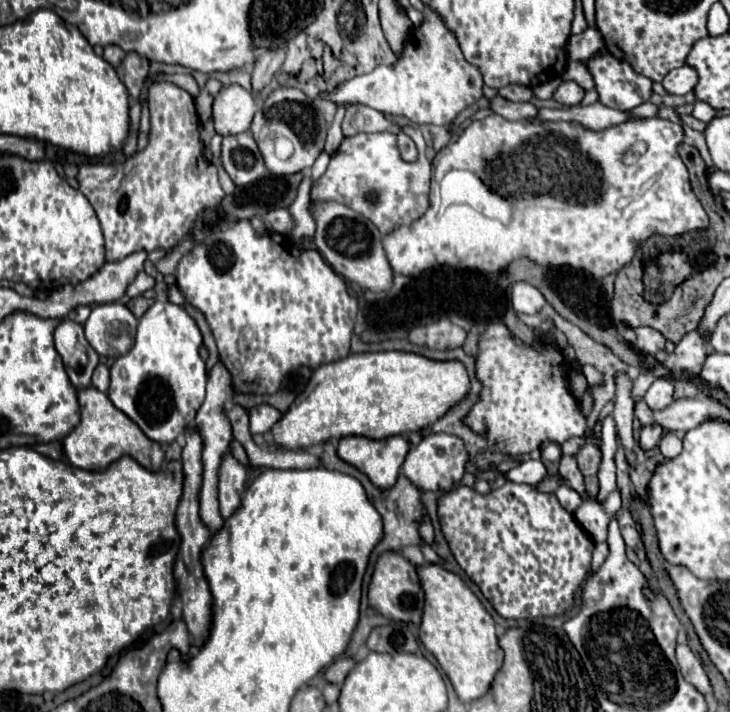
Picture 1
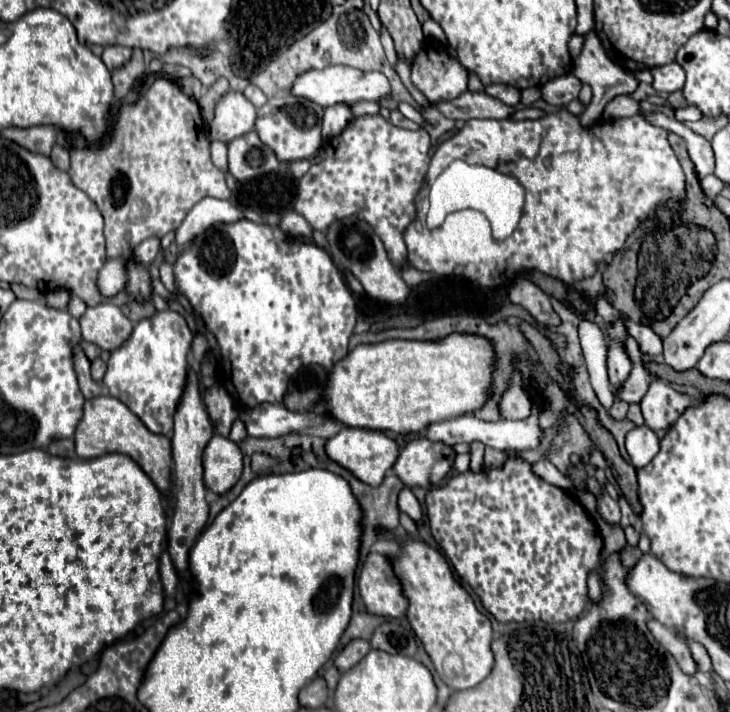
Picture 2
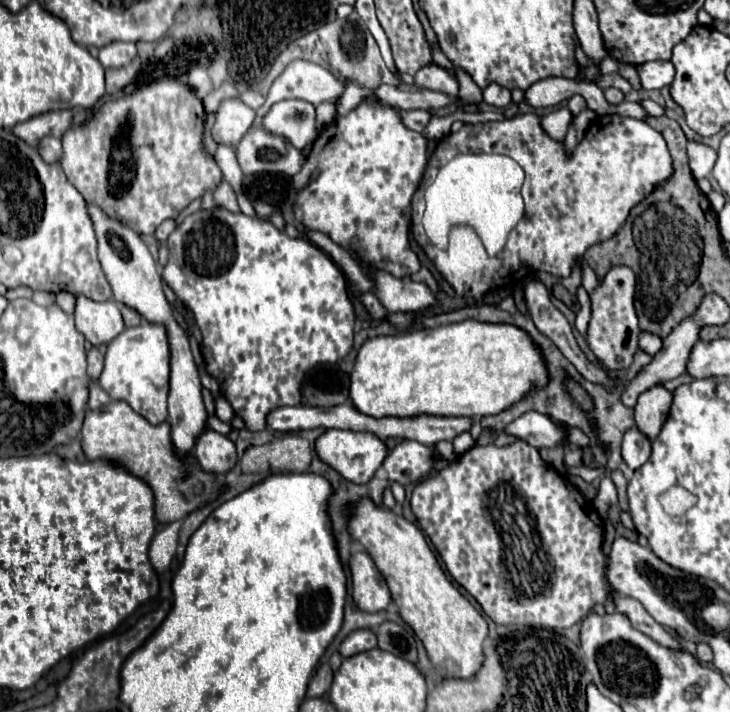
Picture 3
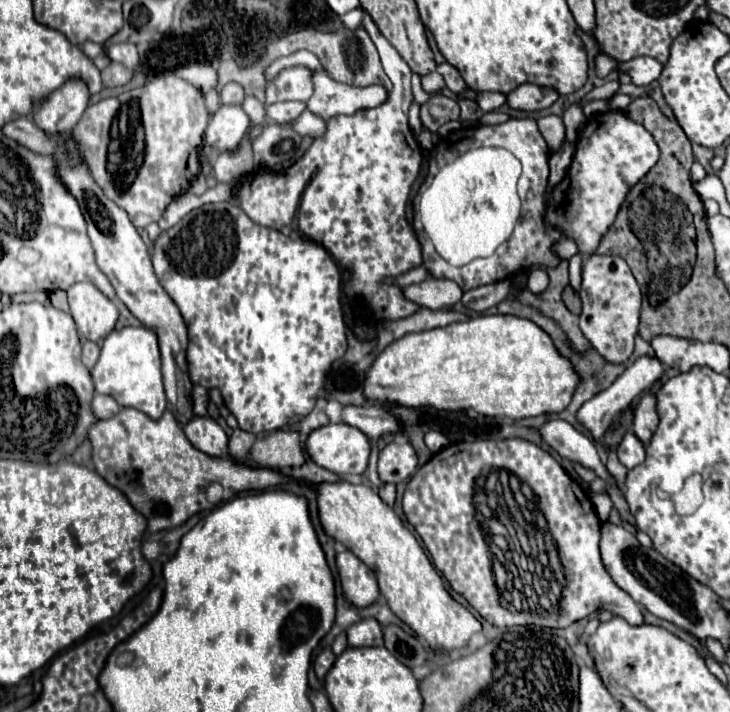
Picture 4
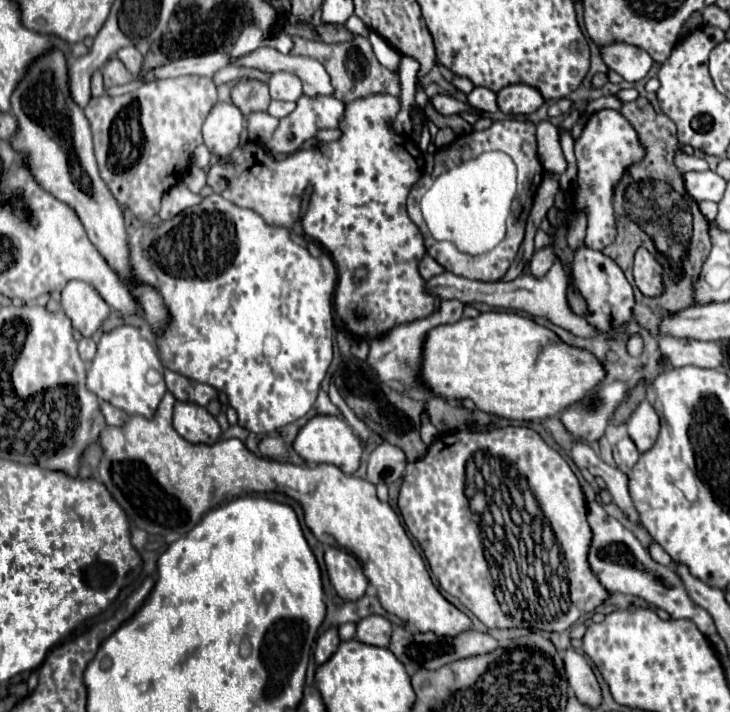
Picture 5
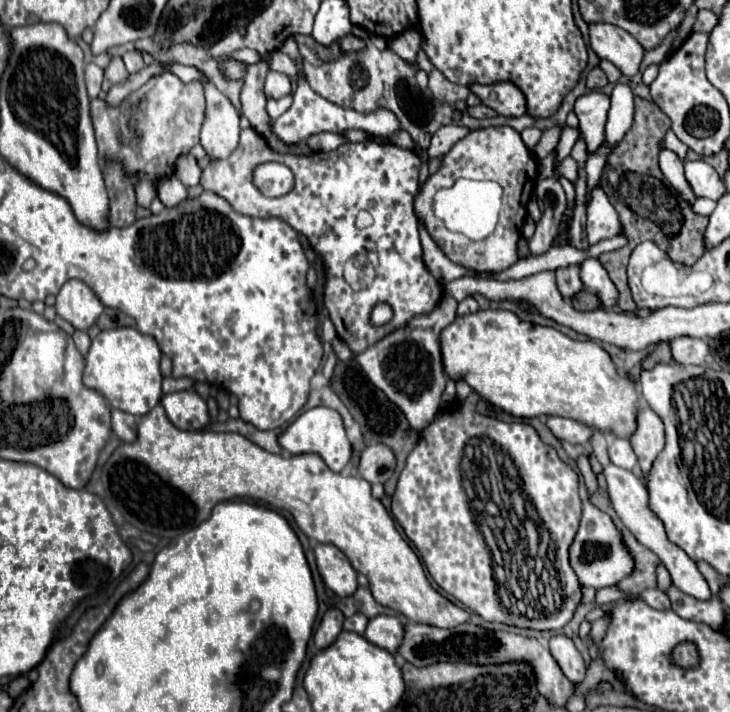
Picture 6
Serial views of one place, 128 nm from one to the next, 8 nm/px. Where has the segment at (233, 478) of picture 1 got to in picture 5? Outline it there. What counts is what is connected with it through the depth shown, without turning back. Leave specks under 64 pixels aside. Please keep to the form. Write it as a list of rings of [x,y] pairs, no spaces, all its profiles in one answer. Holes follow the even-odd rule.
[[[188,402],[174,404],[174,428],[192,444],[216,444],[222,436],[216,418],[206,408]]]

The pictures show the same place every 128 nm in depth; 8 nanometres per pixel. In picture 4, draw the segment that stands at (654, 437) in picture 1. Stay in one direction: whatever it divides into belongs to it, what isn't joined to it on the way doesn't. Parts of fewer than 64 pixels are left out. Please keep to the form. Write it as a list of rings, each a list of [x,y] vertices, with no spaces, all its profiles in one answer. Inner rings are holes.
[[[628,432],[628,434],[624,436],[624,440],[622,440],[620,446],[618,446],[618,458],[620,458],[620,462],[622,462],[628,470],[644,462],[644,458],[646,458],[644,444],[640,442],[640,438],[638,438],[636,434]]]

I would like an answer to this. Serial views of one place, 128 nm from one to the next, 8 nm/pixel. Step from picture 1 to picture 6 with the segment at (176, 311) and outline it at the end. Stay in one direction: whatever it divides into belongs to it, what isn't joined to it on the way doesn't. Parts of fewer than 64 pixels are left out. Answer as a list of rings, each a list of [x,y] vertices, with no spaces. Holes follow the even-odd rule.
[[[136,328],[104,330],[92,340],[92,348],[86,356],[84,384],[102,394],[112,408],[132,416],[144,416],[162,398],[160,356],[162,352],[156,340],[152,340],[152,336],[140,334]]]

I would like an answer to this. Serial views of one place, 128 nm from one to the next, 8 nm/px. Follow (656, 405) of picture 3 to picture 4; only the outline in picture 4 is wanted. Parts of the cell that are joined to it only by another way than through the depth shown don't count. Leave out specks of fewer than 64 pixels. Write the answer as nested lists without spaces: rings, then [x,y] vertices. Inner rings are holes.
[[[646,392],[638,398],[634,408],[634,426],[632,432],[648,446],[652,434],[658,428],[658,410],[656,410],[656,396],[652,392]]]

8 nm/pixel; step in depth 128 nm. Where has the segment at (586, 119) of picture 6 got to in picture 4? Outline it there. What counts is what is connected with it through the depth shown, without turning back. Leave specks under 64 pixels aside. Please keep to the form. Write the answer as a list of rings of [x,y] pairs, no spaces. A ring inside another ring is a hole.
[[[618,110],[598,114],[586,122],[568,176],[560,184],[556,184],[554,190],[548,194],[548,158],[552,152],[546,140],[542,138],[536,120],[512,118],[496,126],[478,126],[472,130],[470,136],[470,146],[500,146],[520,160],[522,176],[518,182],[518,194],[524,208],[508,244],[504,244],[504,248],[500,248],[496,256],[478,258],[462,268],[452,268],[434,250],[432,244],[422,244],[426,270],[434,278],[454,280],[464,292],[506,280],[512,274],[520,272],[520,268],[556,268],[560,264],[560,258],[552,252],[552,246],[562,236],[572,238],[578,244],[582,256],[590,256],[598,248],[598,242],[608,232],[612,222],[616,220],[616,214],[624,204],[628,192],[656,166],[660,158],[660,148],[654,136],[642,124],[636,124],[624,112]]]

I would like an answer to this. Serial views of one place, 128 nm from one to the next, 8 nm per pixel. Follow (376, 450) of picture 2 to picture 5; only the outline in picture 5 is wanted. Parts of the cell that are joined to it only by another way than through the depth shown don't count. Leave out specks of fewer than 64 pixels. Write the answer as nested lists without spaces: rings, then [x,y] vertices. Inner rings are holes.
[[[314,416],[312,420],[308,420],[308,424],[298,432],[296,440],[294,440],[294,450],[308,462],[308,464],[332,464],[338,466],[344,474],[354,474],[360,468],[362,462],[362,444],[356,438],[356,434],[352,432],[352,428],[336,418],[336,416]]]

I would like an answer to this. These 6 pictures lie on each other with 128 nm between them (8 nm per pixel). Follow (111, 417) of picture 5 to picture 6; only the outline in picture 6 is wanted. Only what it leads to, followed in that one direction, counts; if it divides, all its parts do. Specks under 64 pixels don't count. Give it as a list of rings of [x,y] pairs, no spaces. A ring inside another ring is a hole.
[[[112,410],[112,430],[120,440],[132,442],[132,436],[136,436],[136,418],[122,410]]]

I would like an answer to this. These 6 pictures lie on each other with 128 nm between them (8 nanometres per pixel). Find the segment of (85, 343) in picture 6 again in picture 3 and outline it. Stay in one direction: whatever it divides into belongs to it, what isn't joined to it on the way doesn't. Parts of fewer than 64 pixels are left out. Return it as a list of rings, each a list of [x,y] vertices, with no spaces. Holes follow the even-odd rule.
[[[92,348],[88,352],[88,376],[92,380],[98,380],[102,374],[102,368],[104,368],[104,356],[96,348]]]

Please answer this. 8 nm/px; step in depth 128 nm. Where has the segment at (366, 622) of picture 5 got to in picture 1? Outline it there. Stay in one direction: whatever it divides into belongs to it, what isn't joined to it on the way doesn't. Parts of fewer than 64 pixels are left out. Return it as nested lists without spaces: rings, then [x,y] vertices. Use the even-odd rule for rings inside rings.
[[[340,658],[340,660],[336,660],[330,668],[326,668],[324,680],[326,680],[328,684],[338,684],[338,686],[340,686],[352,666],[354,666],[354,660],[350,660],[350,658]]]

